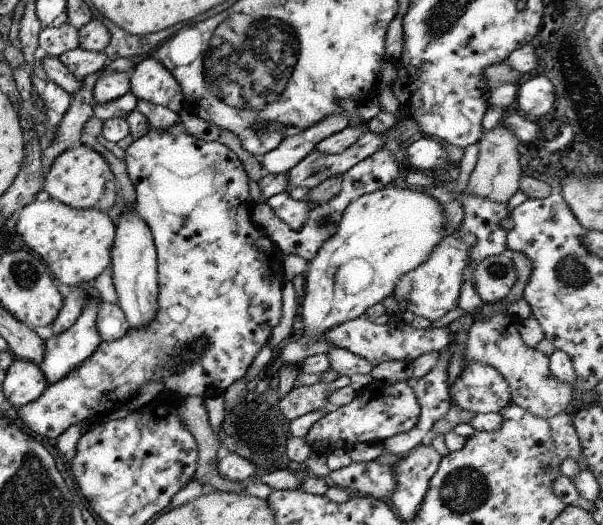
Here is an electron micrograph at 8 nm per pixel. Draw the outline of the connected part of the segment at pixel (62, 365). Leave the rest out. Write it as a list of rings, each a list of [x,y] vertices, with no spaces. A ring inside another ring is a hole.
[[[101,300],[84,302],[71,328],[44,340],[43,362],[38,367],[48,385],[62,379],[76,364],[88,359],[100,345],[101,339],[95,326],[100,303]]]

